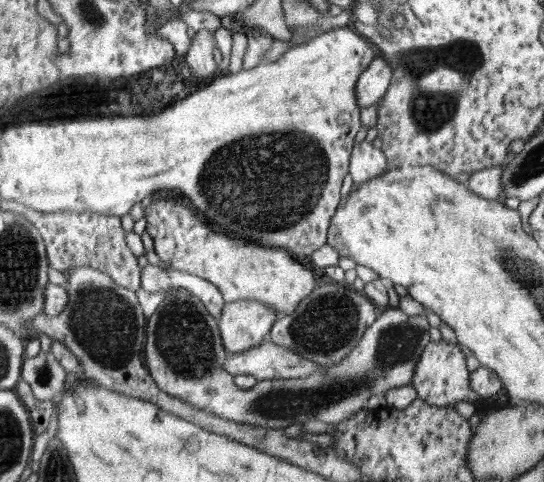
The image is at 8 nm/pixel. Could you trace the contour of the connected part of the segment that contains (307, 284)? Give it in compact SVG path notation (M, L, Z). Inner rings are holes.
M153 200L145 208L144 217L145 231L152 237L158 257L174 270L212 282L228 303L242 299L258 300L268 304L268 308L276 308L276 313L283 316L294 313L299 302L316 288L314 274L306 270L302 263L298 266L286 250L244 244L239 237L234 240L218 234L212 226L202 222L194 210L176 200Z

